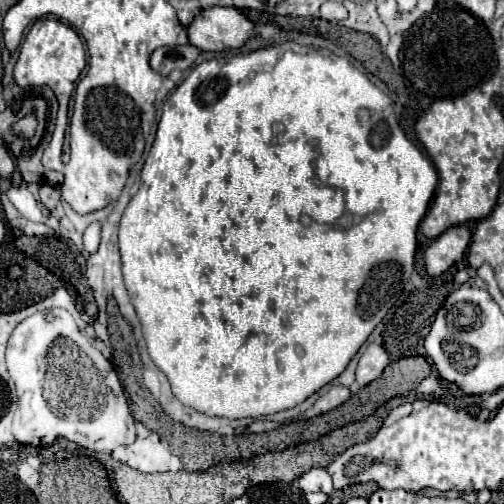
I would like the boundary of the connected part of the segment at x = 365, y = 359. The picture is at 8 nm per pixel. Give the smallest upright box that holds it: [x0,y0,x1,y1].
[357,344,389,386]

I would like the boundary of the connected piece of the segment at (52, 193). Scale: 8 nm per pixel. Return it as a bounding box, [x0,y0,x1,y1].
[39,184,61,208]

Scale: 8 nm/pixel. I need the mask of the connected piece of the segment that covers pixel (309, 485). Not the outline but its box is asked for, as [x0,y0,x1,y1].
[299,468,333,494]

